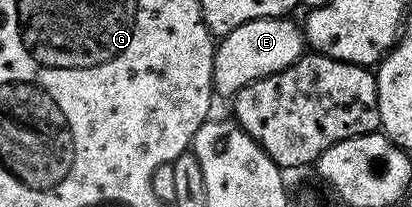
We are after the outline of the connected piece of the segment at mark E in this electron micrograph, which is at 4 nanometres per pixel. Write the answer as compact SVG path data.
M292 17L260 18L239 24L235 32L224 35L213 51L213 89L218 95L232 96L243 87L260 78L283 72L306 53L307 43L302 27L292 22Z

